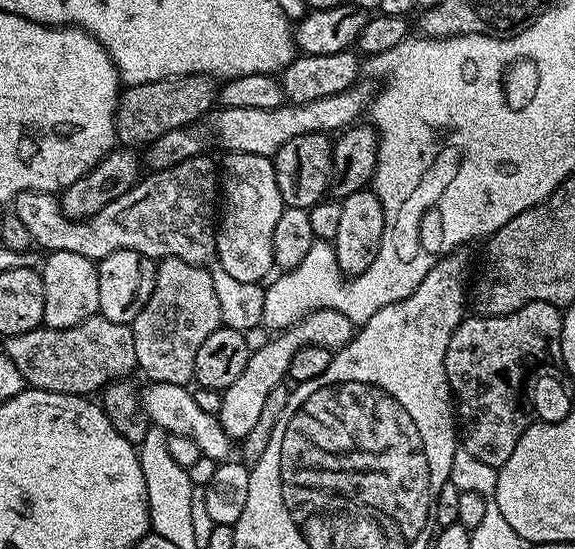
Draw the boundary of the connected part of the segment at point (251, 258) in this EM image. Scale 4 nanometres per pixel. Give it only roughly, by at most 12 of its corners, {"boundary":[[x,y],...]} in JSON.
{"boundary":[[272,158],[219,162],[215,260],[264,283],[285,201]]}

